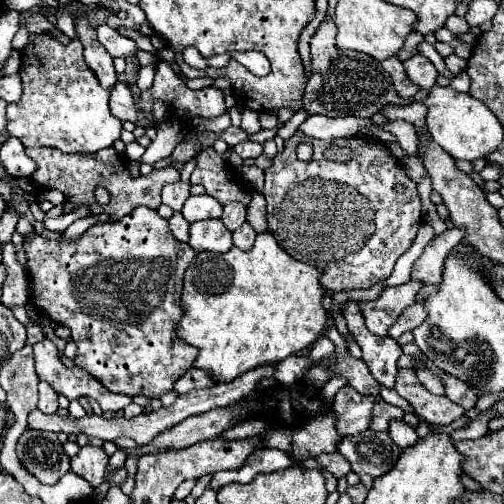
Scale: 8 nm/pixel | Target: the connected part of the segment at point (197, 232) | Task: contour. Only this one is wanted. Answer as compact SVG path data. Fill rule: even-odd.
M219 218L193 222L189 234L191 234L189 246L195 252L203 252L203 250L207 250L207 252L229 252L233 248L231 232L223 226L223 222Z

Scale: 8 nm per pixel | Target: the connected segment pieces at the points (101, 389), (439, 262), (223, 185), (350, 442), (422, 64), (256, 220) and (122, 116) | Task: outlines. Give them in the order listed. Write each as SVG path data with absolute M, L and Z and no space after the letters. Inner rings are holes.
M43 338L41 342L37 342L33 346L33 356L35 356L35 372L39 376L39 380L47 382L53 386L53 390L57 394L63 394L67 400L77 400L77 398L83 398L83 396L89 396L93 400L99 402L99 406L103 408L103 412L117 412L117 410L123 410L127 404L131 404L131 396L125 396L125 394L113 394L109 392L101 382L97 382L95 378L83 378L85 372L79 368L79 366L65 366L61 360L59 360L59 354L57 354L57 346Z
M449 228L439 238L433 238L425 252L417 258L411 278L413 280L425 280L431 284L439 284L443 274L443 260L449 250L453 250L465 236L463 228Z
M213 146L197 154L197 166L191 174L191 184L203 184L207 194L217 198L223 206L229 202L241 202L249 208L251 190L245 188L235 172L227 170L227 160L223 154L217 154Z
M361 432L357 436L347 436L337 448L359 480L371 488L373 480L387 474L399 460L399 448L385 432Z
M415 54L415 56L411 56L409 60L405 60L403 66L405 66L407 78L409 78L415 86L419 86L419 88L423 88L423 90L431 90L431 88L435 86L437 70L435 70L435 66L433 66L425 56Z
M253 194L251 202L251 222L255 232L265 232L267 230L267 220L265 220L265 198L261 194Z
M117 82L115 88L111 88L111 98L109 98L109 110L115 118L119 118L121 122L129 120L129 122L137 122L139 118L139 110L133 104L133 96L127 84Z

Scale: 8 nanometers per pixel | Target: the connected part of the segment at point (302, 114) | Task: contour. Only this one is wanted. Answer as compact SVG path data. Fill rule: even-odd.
M300 109L296 112L289 121L278 129L278 136L293 136L298 127L308 118L309 114L306 110Z

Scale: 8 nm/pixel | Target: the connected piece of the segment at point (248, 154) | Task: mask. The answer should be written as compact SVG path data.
M245 140L245 142L241 142L241 144L235 146L235 152L237 152L243 160L247 160L247 158L257 158L257 156L263 154L263 144Z

